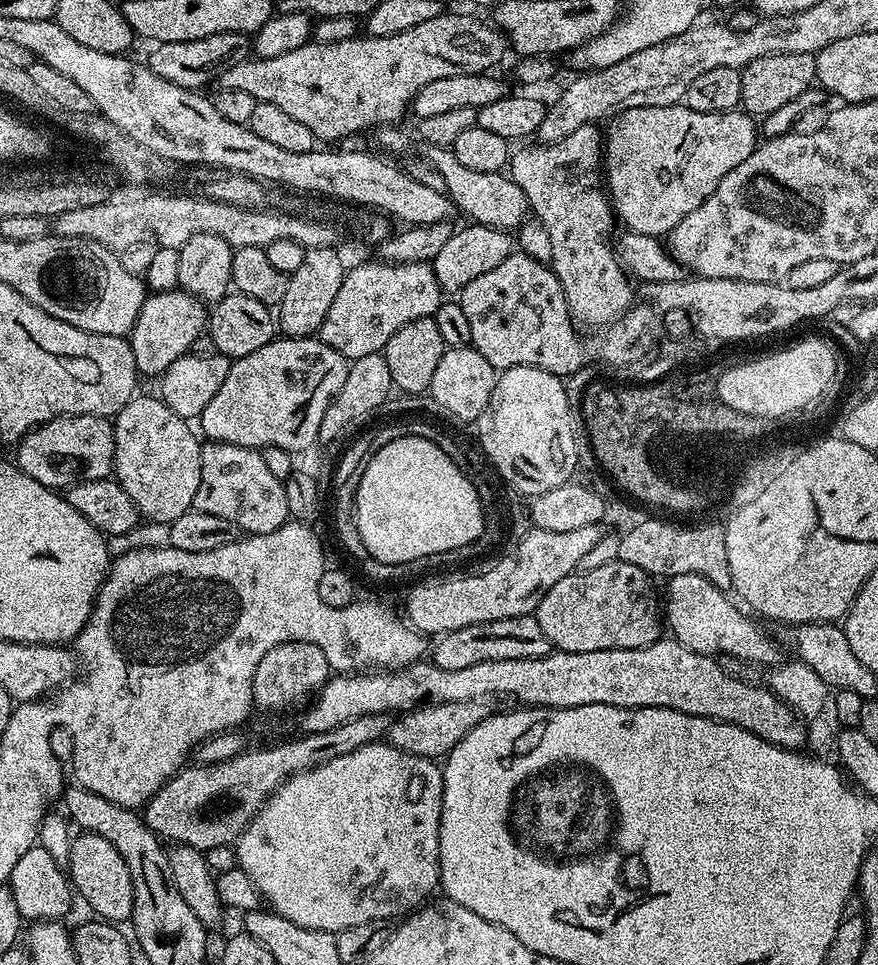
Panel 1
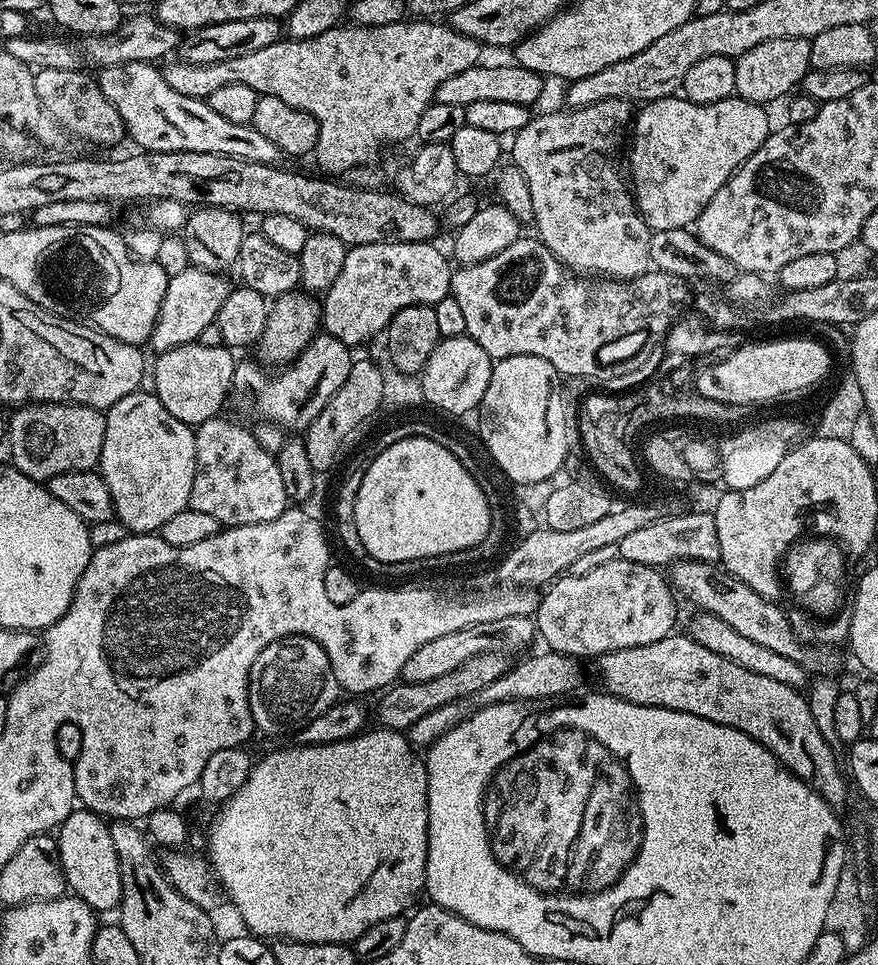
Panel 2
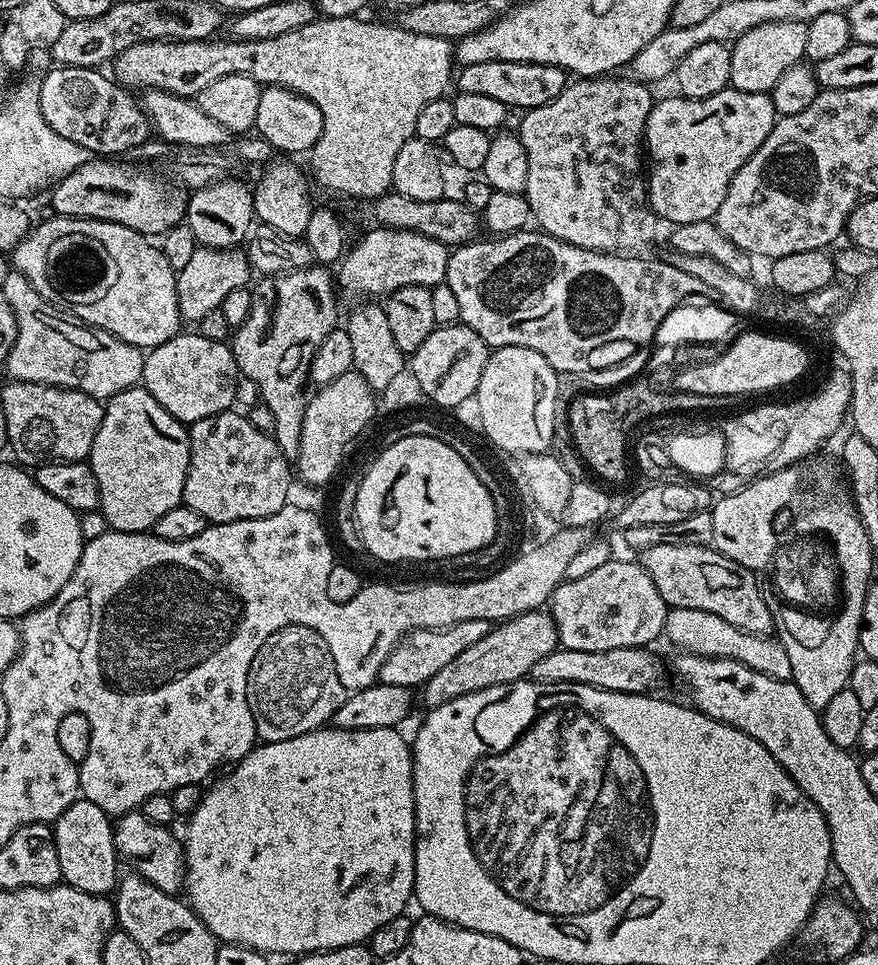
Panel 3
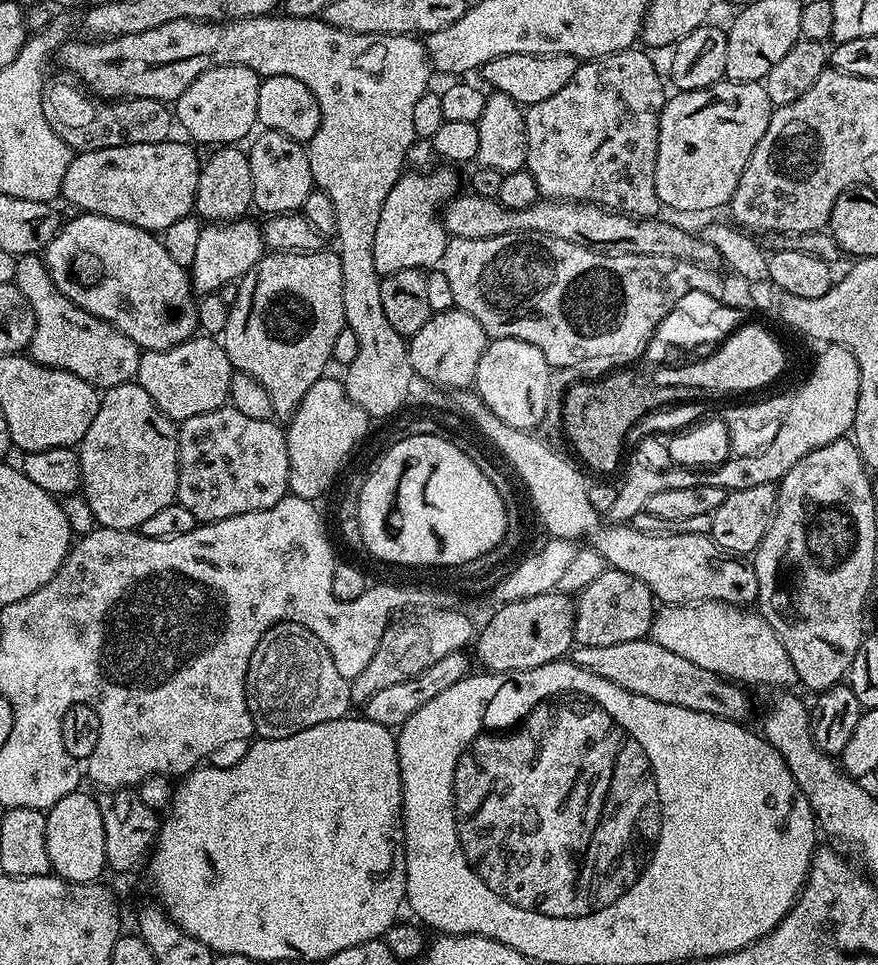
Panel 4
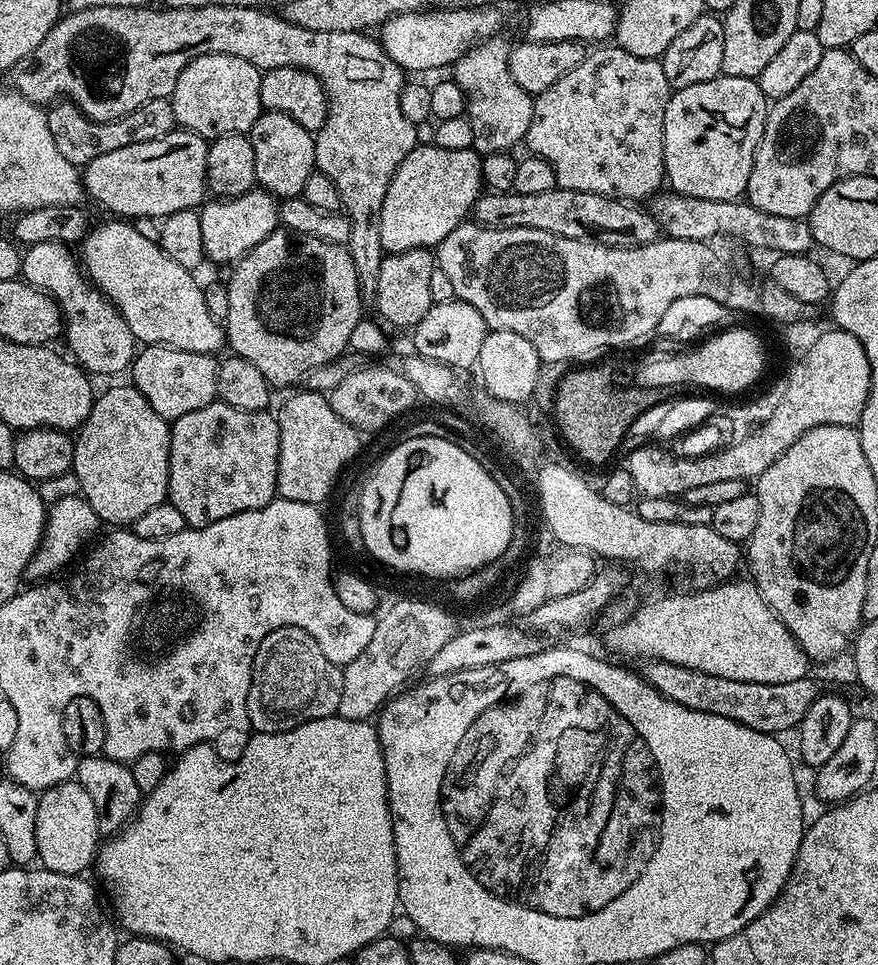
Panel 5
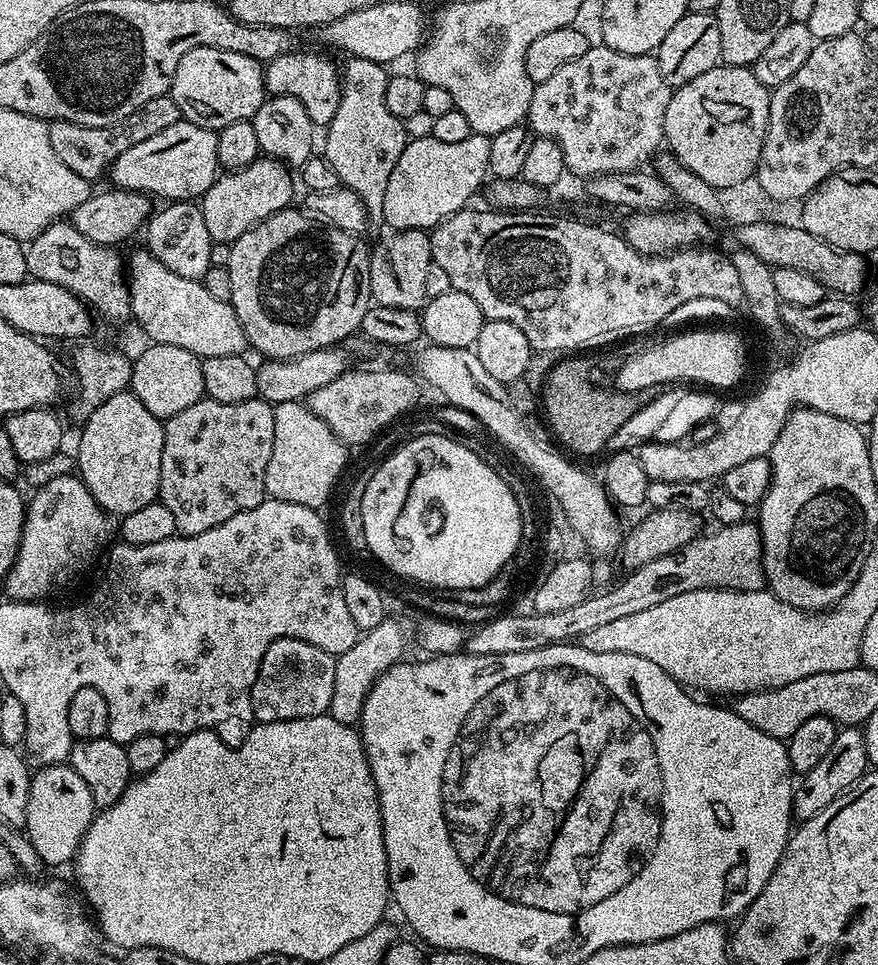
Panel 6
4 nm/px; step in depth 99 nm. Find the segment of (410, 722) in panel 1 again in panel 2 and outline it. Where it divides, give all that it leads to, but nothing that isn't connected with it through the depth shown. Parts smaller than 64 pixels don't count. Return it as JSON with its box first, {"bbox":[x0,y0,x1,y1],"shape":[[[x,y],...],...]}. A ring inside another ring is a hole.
{"bbox":[406,651,581,750],"shape":[[[543,651],[538,653],[537,656],[525,655],[520,658],[525,658],[525,660],[520,660],[517,664],[515,661],[502,674],[502,678],[494,678],[494,682],[482,686],[482,690],[478,690],[478,694],[474,694],[470,699],[450,702],[446,706],[438,706],[438,710],[430,710],[430,714],[418,718],[418,722],[414,722],[414,726],[408,728],[406,733],[408,739],[412,741],[417,749],[424,750],[434,742],[438,742],[438,738],[442,738],[442,734],[446,734],[454,726],[458,726],[458,722],[465,720],[473,709],[485,708],[491,704],[510,702],[511,700],[564,698],[575,693],[577,691],[575,688],[580,684],[581,661],[575,656],[567,656],[561,652]]]}

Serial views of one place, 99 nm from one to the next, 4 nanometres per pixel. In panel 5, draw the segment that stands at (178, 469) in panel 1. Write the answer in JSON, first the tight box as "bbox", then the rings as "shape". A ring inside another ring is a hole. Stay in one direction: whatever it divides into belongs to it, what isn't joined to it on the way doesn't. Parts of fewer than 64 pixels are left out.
{"bbox":[73,383,170,526],"shape":[[[127,383],[108,388],[92,401],[92,409],[74,436],[73,474],[80,483],[80,495],[108,526],[130,526],[146,510],[165,503],[168,498],[168,451],[170,450],[170,424],[146,402],[134,386]]]}

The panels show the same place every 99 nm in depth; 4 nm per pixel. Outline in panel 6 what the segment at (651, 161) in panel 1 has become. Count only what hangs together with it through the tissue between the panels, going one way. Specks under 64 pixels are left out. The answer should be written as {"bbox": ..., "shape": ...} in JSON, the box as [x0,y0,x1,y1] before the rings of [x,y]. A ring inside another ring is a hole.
{"bbox":[664,63,771,188],"shape":[[[721,63],[673,91],[664,119],[667,147],[678,158],[678,162],[682,162],[682,166],[702,178],[702,182],[708,182],[714,188],[737,186],[738,182],[744,182],[746,178],[753,176],[758,166],[768,133],[771,101],[769,88],[762,86],[762,82],[754,78],[751,67],[739,68],[733,64]]]}

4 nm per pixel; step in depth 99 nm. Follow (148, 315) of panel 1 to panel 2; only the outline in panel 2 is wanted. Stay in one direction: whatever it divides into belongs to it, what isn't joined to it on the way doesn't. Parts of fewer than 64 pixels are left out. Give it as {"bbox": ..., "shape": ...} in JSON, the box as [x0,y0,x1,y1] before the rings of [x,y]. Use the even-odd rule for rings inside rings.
{"bbox":[150,266,233,354],"shape":[[[189,266],[182,270],[182,274],[174,274],[168,278],[166,298],[162,298],[156,325],[152,327],[150,348],[153,348],[153,353],[159,354],[174,350],[174,346],[186,346],[199,341],[202,330],[215,324],[218,310],[222,310],[222,302],[226,302],[232,292],[233,285],[228,284],[226,277],[227,275],[219,272],[207,272]]]}

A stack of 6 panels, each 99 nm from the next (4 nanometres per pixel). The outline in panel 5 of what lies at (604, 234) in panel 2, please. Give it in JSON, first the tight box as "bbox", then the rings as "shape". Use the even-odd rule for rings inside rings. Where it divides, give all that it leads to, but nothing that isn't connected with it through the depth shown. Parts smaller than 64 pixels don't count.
{"bbox":[523,46,670,202],"shape":[[[596,46],[596,48],[585,55],[584,60],[570,74],[562,74],[550,90],[541,92],[539,96],[532,101],[532,117],[530,118],[530,130],[524,136],[523,143],[528,144],[527,151],[534,156],[540,156],[550,166],[554,166],[554,178],[556,187],[565,188],[566,190],[586,190],[590,194],[602,194],[603,196],[614,196],[618,200],[629,202],[644,202],[661,191],[665,183],[664,174],[664,119],[666,118],[666,106],[670,89],[666,82],[666,70],[659,59],[651,60],[650,58],[638,58],[619,46],[604,48],[608,46]]]}

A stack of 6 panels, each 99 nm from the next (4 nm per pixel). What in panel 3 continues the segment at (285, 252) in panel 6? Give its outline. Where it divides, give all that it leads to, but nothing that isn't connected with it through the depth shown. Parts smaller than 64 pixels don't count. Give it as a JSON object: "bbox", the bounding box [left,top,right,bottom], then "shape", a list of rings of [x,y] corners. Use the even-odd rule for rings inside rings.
{"bbox":[230,266,338,462],"shape":[[[313,266],[311,268],[303,268],[297,272],[285,272],[283,276],[261,279],[259,281],[261,283],[260,289],[255,289],[255,291],[252,292],[252,308],[249,313],[246,314],[245,320],[234,328],[230,336],[230,347],[234,354],[234,362],[240,367],[240,375],[245,381],[249,380],[249,382],[260,391],[259,399],[268,407],[270,414],[274,414],[274,430],[270,435],[276,439],[278,446],[282,450],[282,454],[286,454],[286,458],[290,462],[295,462],[298,458],[298,445],[302,442],[302,418],[304,417],[304,405],[306,403],[304,383],[306,385],[309,383],[310,373],[312,371],[312,359],[316,351],[322,346],[326,334],[330,334],[333,328],[337,327],[338,324],[338,320],[336,320],[336,292],[338,293],[338,288],[334,283],[333,273],[331,276],[328,272],[331,271],[329,271],[327,267]]]}

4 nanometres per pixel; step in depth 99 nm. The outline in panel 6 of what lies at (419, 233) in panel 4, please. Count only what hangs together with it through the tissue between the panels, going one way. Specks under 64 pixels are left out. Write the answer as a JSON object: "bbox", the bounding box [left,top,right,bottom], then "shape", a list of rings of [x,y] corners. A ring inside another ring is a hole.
{"bbox":[382,135,490,232],"shape":[[[471,135],[463,142],[438,142],[433,136],[409,139],[408,145],[398,157],[398,163],[390,173],[392,179],[386,185],[386,198],[384,199],[384,211],[382,220],[389,225],[389,229],[401,232],[411,228],[431,230],[437,224],[450,218],[455,212],[462,212],[469,207],[472,195],[479,193],[485,187],[490,173],[490,139],[486,136]]]}

